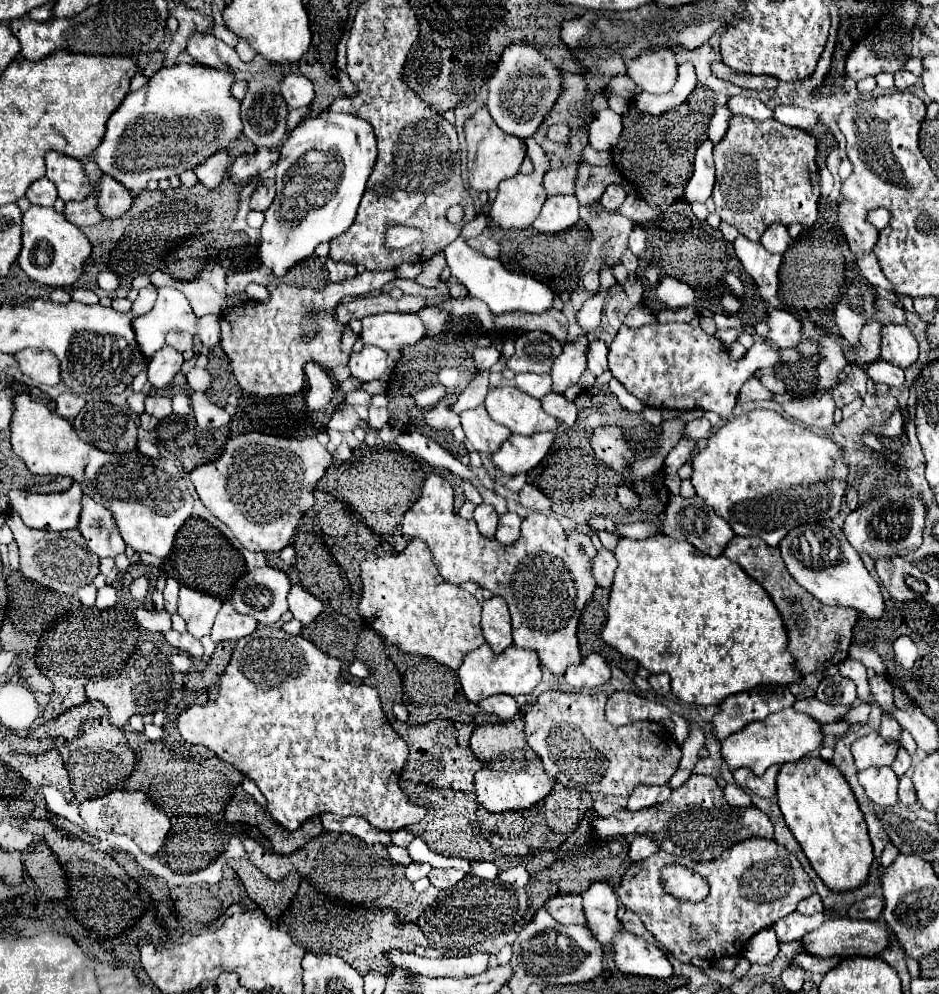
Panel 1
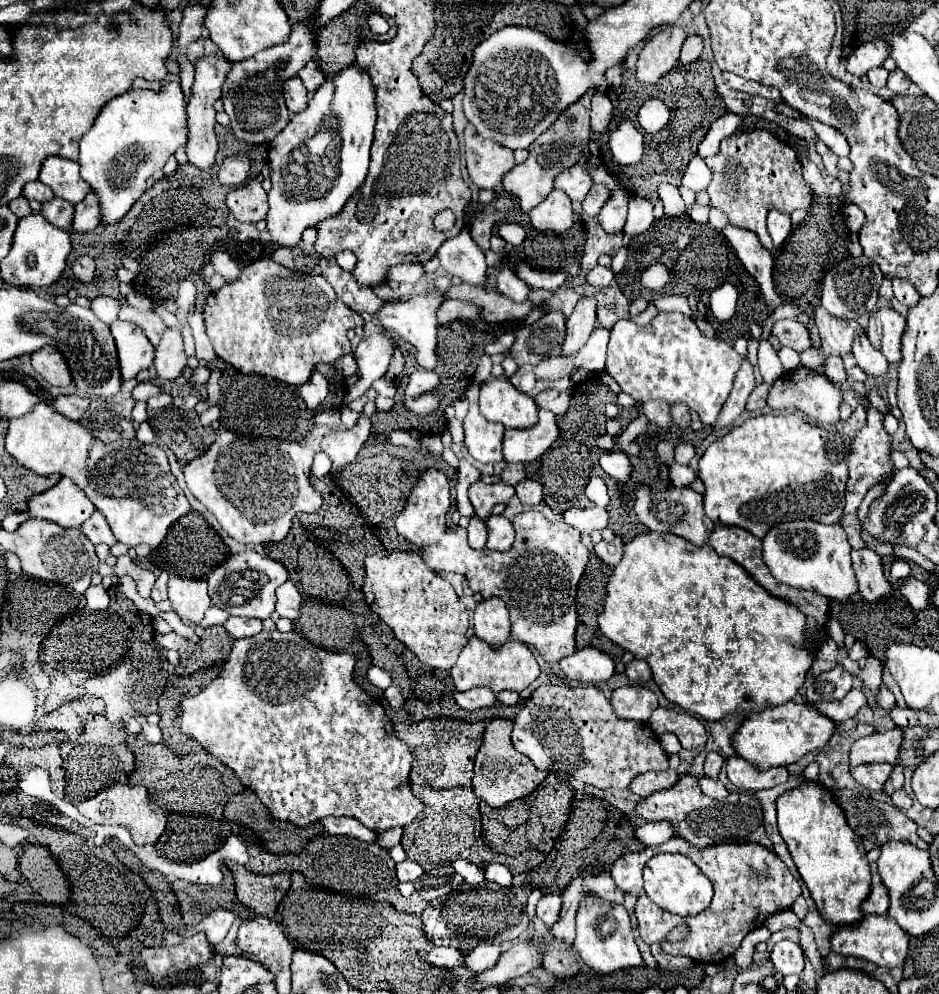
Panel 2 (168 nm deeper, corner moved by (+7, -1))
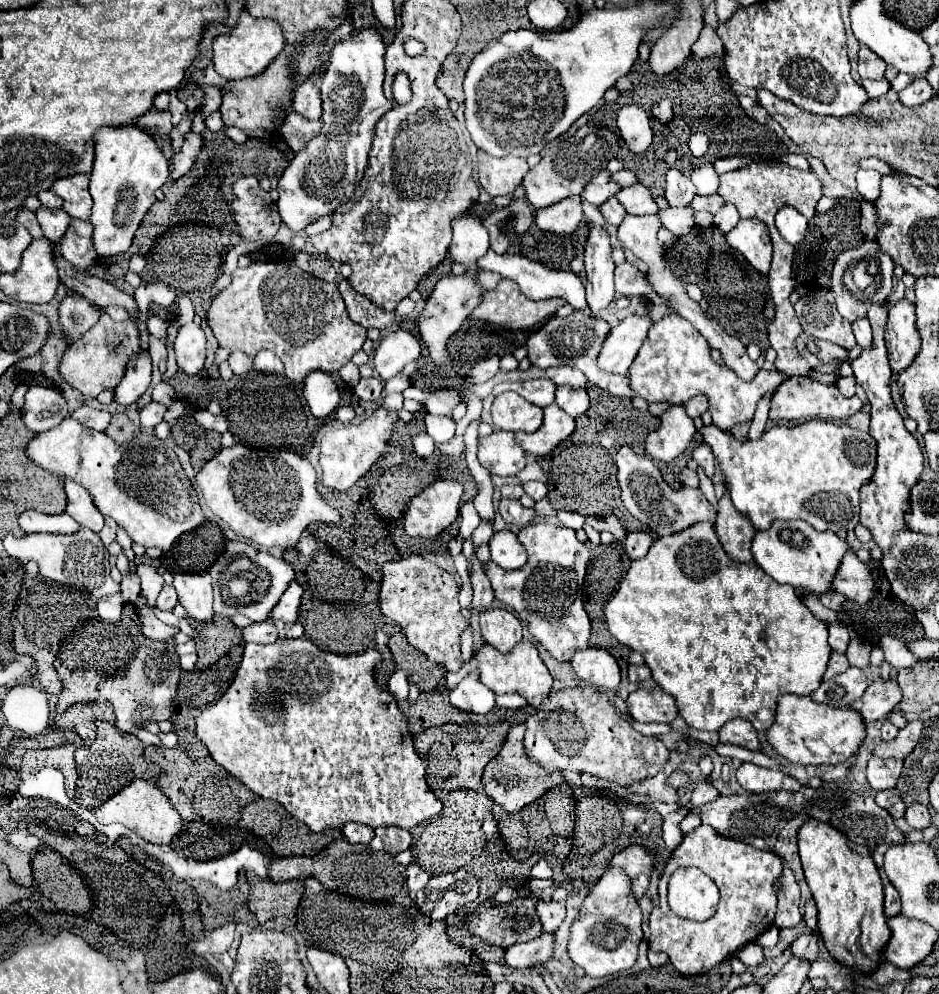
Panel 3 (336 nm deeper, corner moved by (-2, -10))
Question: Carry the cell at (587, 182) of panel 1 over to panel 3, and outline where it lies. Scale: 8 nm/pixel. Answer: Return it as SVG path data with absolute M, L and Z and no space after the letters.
M609 197L603 205L599 205L599 209L601 209L605 221L607 221L609 225L615 225L615 227L617 227L617 225L621 223L621 219L627 215L627 211L623 209L623 205L621 205L615 197Z

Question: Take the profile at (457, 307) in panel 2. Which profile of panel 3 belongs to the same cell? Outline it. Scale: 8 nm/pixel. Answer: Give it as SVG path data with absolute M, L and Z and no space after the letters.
M501 279L499 285L493 291L485 291L481 303L471 311L469 319L477 319L477 321L487 321L487 323L495 323L499 327L505 329L531 329L535 325L545 323L549 317L553 317L553 313L557 311L557 307L565 305L565 299L545 299L545 301L531 301L527 299L517 283L509 281L509 279Z

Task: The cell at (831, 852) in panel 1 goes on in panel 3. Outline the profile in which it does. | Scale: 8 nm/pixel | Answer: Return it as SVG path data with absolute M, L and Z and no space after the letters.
M807 819L799 827L797 845L799 845L799 855L801 855L807 885L819 909L819 933L823 935L825 947L829 949L833 959L837 959L843 965L849 965L855 971L867 973L875 969L877 963L881 961L881 949L889 941L891 931L883 915L883 883L870 851L863 845L845 839L841 831L833 831L829 823L817 823L815 819Z

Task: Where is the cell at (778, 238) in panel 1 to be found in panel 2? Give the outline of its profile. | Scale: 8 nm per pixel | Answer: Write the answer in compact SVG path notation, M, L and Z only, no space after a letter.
M770 210L770 214L768 214L768 232L770 232L776 248L782 246L782 242L790 234L790 230L792 230L790 214L784 214L780 210Z

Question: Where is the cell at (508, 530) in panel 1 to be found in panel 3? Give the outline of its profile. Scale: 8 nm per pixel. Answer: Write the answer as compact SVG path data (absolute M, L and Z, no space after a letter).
M509 529L495 533L489 541L491 559L503 569L519 569L527 563L527 551L521 547L517 535Z

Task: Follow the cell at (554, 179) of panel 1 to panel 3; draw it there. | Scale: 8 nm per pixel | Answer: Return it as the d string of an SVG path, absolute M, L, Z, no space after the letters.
M601 171L589 181L589 187L581 193L581 201L587 201L591 205L601 205L609 197L613 197L621 187L609 177L609 171Z

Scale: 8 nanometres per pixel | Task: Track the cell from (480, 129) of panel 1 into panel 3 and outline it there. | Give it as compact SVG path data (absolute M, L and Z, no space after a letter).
M477 151L479 183L491 197L513 193L527 171L529 167L523 157L493 157L485 155L485 151Z

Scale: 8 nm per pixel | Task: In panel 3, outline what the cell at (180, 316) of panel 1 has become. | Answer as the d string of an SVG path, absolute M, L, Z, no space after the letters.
M139 351L137 357L129 359L129 367L125 367L125 379L115 387L115 401L129 405L137 401L151 381L151 355L149 351Z

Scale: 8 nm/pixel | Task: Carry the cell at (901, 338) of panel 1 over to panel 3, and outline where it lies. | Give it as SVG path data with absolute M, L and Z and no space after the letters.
M899 301L889 309L889 319L885 325L885 345L889 353L889 365L893 371L901 373L913 363L921 345L919 335L915 331L913 303Z

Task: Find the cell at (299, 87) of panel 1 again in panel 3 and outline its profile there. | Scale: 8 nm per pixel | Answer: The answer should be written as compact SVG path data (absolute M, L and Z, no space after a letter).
M301 83L301 87L297 87L293 93L293 111L307 119L321 117L321 97L319 89L313 83Z

